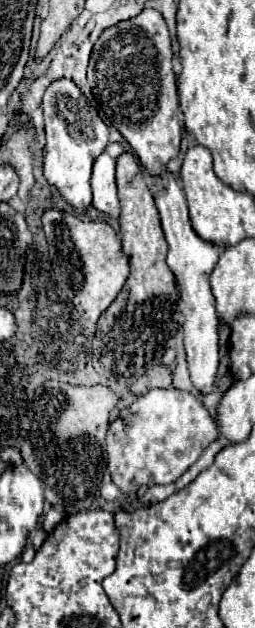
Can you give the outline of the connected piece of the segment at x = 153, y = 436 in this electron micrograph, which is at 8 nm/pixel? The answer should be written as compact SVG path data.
M177 388L149 390L111 420L107 468L125 494L135 494L143 484L173 484L217 436L217 424L199 398Z

